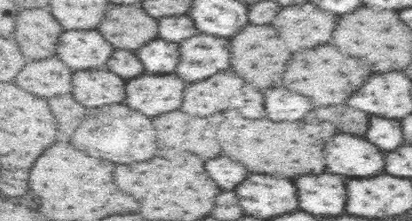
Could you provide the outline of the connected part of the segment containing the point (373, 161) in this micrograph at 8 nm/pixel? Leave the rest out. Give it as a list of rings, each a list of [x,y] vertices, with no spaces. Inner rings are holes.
[[[338,133],[326,141],[328,173],[348,177],[376,177],[384,171],[384,153],[370,141]]]

